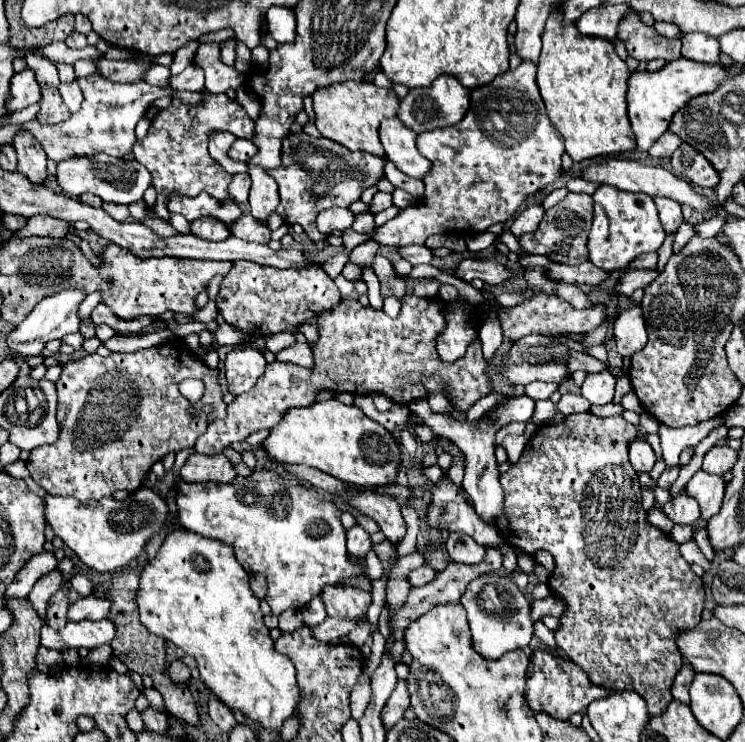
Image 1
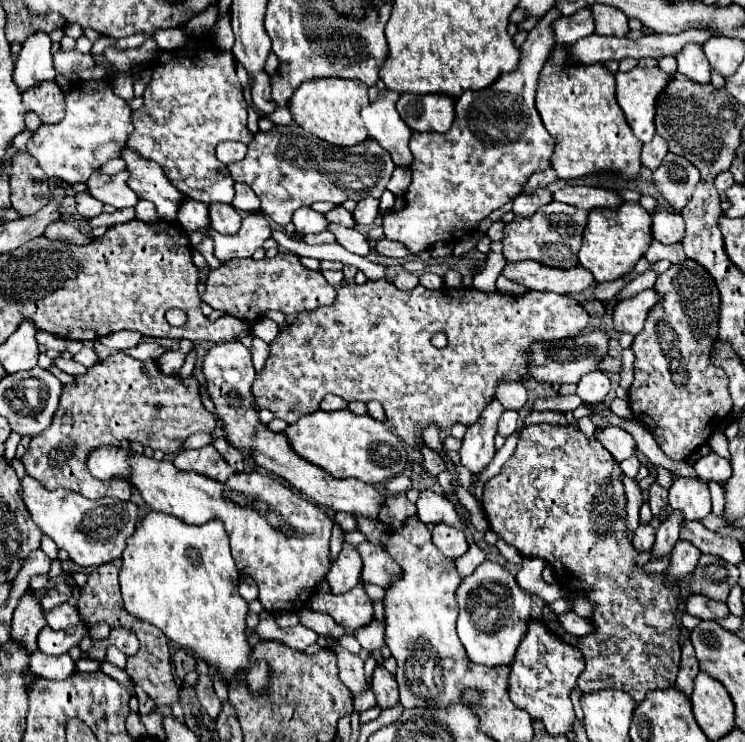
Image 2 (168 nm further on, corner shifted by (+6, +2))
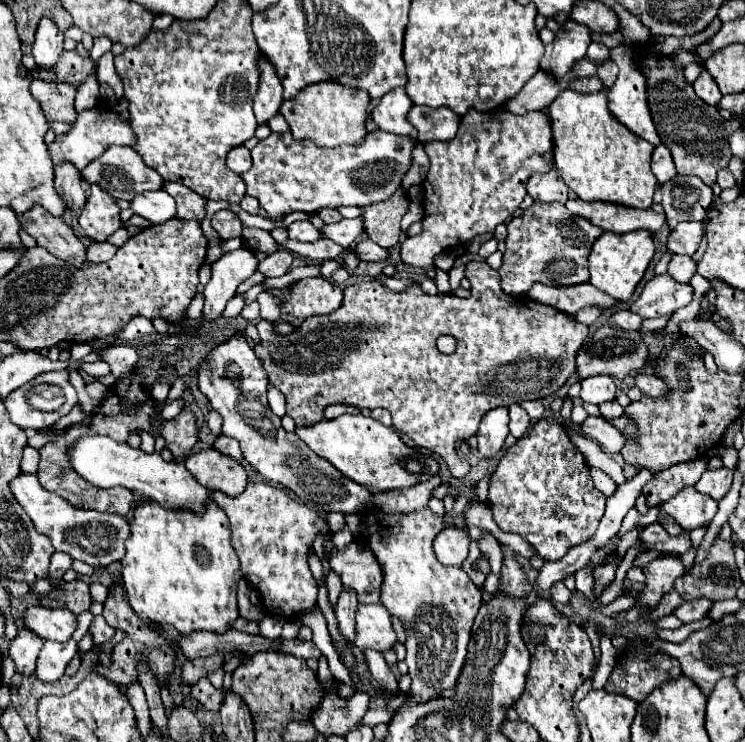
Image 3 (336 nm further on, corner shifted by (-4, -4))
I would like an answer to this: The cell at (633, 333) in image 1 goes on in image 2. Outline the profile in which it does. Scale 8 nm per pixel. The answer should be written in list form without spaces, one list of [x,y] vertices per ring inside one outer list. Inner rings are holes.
[[[644,290],[634,298],[622,300],[614,306],[614,328],[620,334],[640,334],[644,328],[644,320],[648,316],[648,310],[658,302],[658,296],[654,290]]]

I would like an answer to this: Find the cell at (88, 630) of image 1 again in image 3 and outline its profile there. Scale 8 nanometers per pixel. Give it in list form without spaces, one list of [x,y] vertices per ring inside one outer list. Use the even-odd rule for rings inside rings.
[[[74,640],[68,642],[44,642],[40,656],[38,656],[38,664],[36,664],[36,672],[34,676],[42,682],[56,682],[62,678],[64,668],[68,666],[68,662],[78,654],[78,644]]]

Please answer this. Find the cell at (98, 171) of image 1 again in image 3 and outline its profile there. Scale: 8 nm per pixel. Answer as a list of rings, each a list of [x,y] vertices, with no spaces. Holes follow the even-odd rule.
[[[156,190],[152,194],[136,196],[132,200],[132,210],[150,224],[164,224],[176,216],[176,202],[164,190]]]

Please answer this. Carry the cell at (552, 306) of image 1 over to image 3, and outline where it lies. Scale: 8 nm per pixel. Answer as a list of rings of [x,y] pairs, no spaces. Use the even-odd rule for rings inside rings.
[[[468,262],[468,264],[470,264],[470,282],[472,282],[472,290],[470,290],[468,298],[458,298],[458,296],[448,296],[448,294],[428,296],[428,294],[424,294],[420,290],[418,284],[412,284],[404,292],[394,292],[394,290],[384,288],[378,280],[368,280],[368,282],[358,282],[358,284],[348,286],[346,292],[344,292],[344,302],[336,312],[330,312],[330,314],[324,314],[324,316],[310,316],[292,334],[282,336],[282,334],[278,334],[274,330],[272,322],[260,320],[256,324],[258,334],[260,334],[260,342],[254,346],[254,352],[256,352],[256,358],[262,362],[270,384],[276,386],[286,396],[286,414],[292,416],[292,420],[298,426],[312,426],[312,424],[316,424],[316,422],[320,422],[324,418],[324,408],[330,406],[330,404],[336,404],[336,402],[350,404],[350,406],[356,406],[356,408],[368,408],[368,410],[386,408],[392,414],[392,426],[396,430],[404,432],[416,446],[422,446],[422,448],[428,448],[428,450],[440,454],[446,460],[446,464],[450,468],[450,474],[454,478],[464,478],[470,472],[470,464],[468,464],[468,460],[464,460],[464,458],[460,458],[456,454],[456,442],[462,442],[462,440],[468,440],[470,436],[474,436],[482,416],[492,408],[510,406],[514,402],[520,404],[524,400],[542,400],[542,398],[548,398],[550,394],[554,394],[568,380],[568,376],[576,372],[576,354],[582,348],[584,338],[588,336],[588,326],[576,326],[576,322],[568,322],[566,312],[558,312],[558,310],[554,310],[550,306],[532,302],[528,296],[504,294],[500,290],[498,272],[492,270],[486,262]],[[444,334],[454,336],[456,342],[458,342],[456,350],[452,354],[442,354],[436,348],[436,338],[444,336]]]

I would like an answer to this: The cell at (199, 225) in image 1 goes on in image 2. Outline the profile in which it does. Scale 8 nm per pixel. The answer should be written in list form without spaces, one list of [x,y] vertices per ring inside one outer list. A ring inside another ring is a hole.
[[[188,198],[186,204],[178,210],[178,222],[184,226],[184,230],[202,230],[210,226],[210,214],[208,204]]]

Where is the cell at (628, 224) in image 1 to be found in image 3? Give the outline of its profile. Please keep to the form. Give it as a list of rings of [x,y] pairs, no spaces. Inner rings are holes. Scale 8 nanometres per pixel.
[[[636,230],[630,234],[614,234],[604,232],[592,246],[592,252],[588,256],[588,268],[590,268],[590,284],[598,290],[606,292],[608,296],[628,302],[634,294],[638,282],[642,280],[650,260],[654,256],[654,242],[652,234],[648,230]]]

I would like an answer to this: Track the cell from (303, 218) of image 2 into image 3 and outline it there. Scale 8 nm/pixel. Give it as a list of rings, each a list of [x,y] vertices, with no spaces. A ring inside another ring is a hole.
[[[308,220],[292,222],[286,230],[288,230],[290,240],[300,240],[300,242],[316,242],[318,240],[318,230]]]

